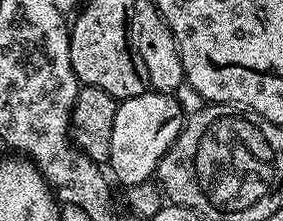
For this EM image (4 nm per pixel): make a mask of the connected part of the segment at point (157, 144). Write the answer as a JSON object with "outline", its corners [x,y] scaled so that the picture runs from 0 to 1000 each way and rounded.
{"outline":[[[519,403],[495,434],[428,448],[410,489],[410,543],[396,557],[396,688],[382,738],[399,819],[431,824],[435,846],[534,819],[558,783],[580,688],[608,670],[647,566],[643,480],[615,425],[562,425],[555,407]]]}

